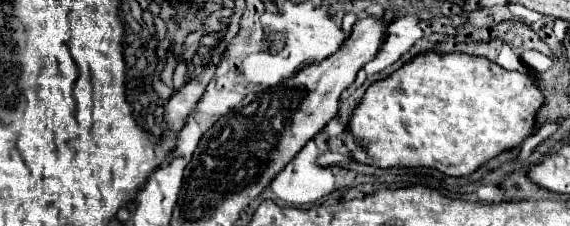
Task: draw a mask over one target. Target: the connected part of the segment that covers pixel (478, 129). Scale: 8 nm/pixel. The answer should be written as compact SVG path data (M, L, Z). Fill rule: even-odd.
M435 54L415 56L389 78L371 84L355 108L349 130L365 146L367 154L379 168L433 168L447 176L469 176L491 158L505 150L517 148L535 132L535 116L543 106L543 94L533 78L509 72L499 64L469 54Z

